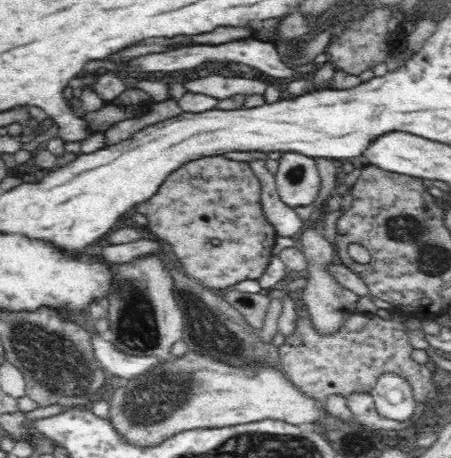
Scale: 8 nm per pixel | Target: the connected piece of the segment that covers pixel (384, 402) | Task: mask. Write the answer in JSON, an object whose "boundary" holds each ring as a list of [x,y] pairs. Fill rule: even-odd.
{"boundary":[[[393,372],[379,376],[370,391],[379,415],[395,421],[405,421],[415,413],[414,389],[407,378]]]}

